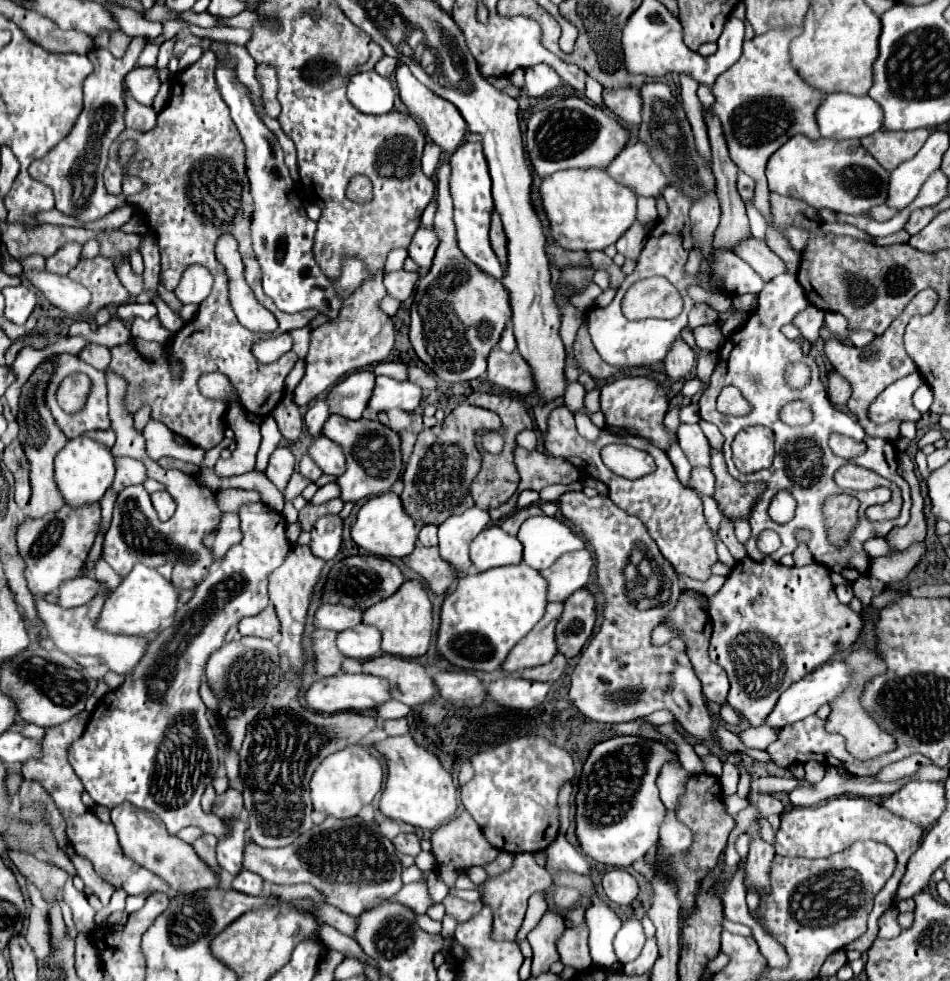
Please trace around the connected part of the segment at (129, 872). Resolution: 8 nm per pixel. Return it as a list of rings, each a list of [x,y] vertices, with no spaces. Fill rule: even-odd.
[[[68,720],[60,726],[52,726],[48,728],[46,732],[46,738],[42,740],[42,748],[44,748],[44,758],[42,760],[28,760],[22,764],[22,776],[28,778],[28,780],[38,780],[46,790],[48,794],[54,798],[56,806],[60,808],[64,820],[66,820],[66,834],[68,834],[68,840],[72,844],[72,848],[76,850],[76,854],[88,858],[92,864],[94,864],[94,870],[96,874],[110,882],[114,888],[122,888],[126,890],[128,894],[152,894],[152,892],[164,892],[168,894],[170,888],[164,880],[160,880],[160,876],[156,876],[154,872],[148,872],[144,866],[136,864],[134,860],[130,860],[128,856],[124,856],[120,844],[118,844],[118,838],[116,838],[116,830],[112,828],[112,824],[104,824],[100,822],[94,812],[90,808],[86,808],[80,800],[82,792],[84,792],[84,786],[80,782],[80,778],[74,774],[70,762],[68,762],[68,754],[66,754],[66,748],[78,740],[84,732],[84,726],[86,722],[82,720]]]

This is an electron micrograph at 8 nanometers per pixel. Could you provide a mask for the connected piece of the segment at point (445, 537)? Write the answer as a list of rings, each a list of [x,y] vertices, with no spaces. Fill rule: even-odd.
[[[478,506],[468,508],[464,514],[452,516],[438,528],[440,538],[440,556],[448,560],[458,572],[468,572],[472,566],[468,544],[492,522],[490,514],[486,510],[480,510]]]

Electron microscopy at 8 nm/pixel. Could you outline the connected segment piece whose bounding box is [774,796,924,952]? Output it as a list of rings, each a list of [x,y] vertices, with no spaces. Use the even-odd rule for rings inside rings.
[[[838,796],[838,798],[832,798],[832,800],[826,800],[818,806],[794,806],[786,814],[782,814],[780,820],[782,820],[782,826],[776,834],[778,844],[774,846],[776,854],[780,854],[780,856],[828,858],[836,852],[842,852],[850,844],[854,844],[854,840],[868,840],[868,838],[876,840],[876,842],[882,842],[896,852],[896,870],[894,870],[892,878],[884,884],[884,888],[874,898],[874,908],[868,916],[866,934],[860,936],[860,940],[854,940],[852,944],[846,946],[846,950],[866,952],[878,936],[878,918],[888,908],[892,908],[892,900],[894,900],[896,890],[900,886],[900,880],[906,872],[908,858],[920,846],[922,836],[924,836],[924,828],[920,828],[920,824],[912,824],[910,820],[904,820],[902,816],[896,816],[896,814],[888,812],[888,808],[884,808],[882,804],[876,804],[876,802],[872,802],[868,798],[862,798],[862,796]]]

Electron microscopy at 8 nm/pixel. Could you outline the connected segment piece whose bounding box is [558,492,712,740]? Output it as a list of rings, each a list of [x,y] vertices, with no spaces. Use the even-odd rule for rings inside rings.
[[[566,492],[560,496],[562,514],[582,528],[586,540],[594,548],[598,560],[598,584],[606,598],[604,622],[600,632],[592,636],[590,644],[584,648],[578,666],[572,672],[570,700],[572,704],[590,720],[618,724],[646,718],[656,710],[670,710],[680,726],[700,738],[706,740],[712,736],[712,720],[708,716],[702,686],[698,676],[692,670],[686,652],[678,652],[670,646],[654,646],[652,630],[660,626],[666,614],[676,606],[678,596],[682,592],[678,574],[660,554],[656,542],[652,540],[646,524],[622,508],[618,508],[608,496],[588,498],[584,492]],[[636,546],[644,546],[648,554],[658,562],[666,578],[672,582],[672,596],[666,604],[658,608],[640,610],[636,604],[628,602],[624,568],[630,562],[630,554]]]

